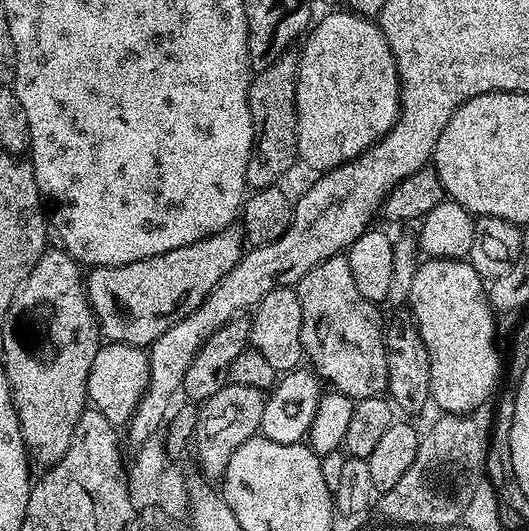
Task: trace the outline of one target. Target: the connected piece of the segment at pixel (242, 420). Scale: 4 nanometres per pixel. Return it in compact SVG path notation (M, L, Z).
M228 382L213 398L202 401L199 421L193 437L193 450L200 469L207 464L224 464L229 466L229 458L250 436L260 431L263 422L263 411L267 405L264 389L253 386L241 386Z

